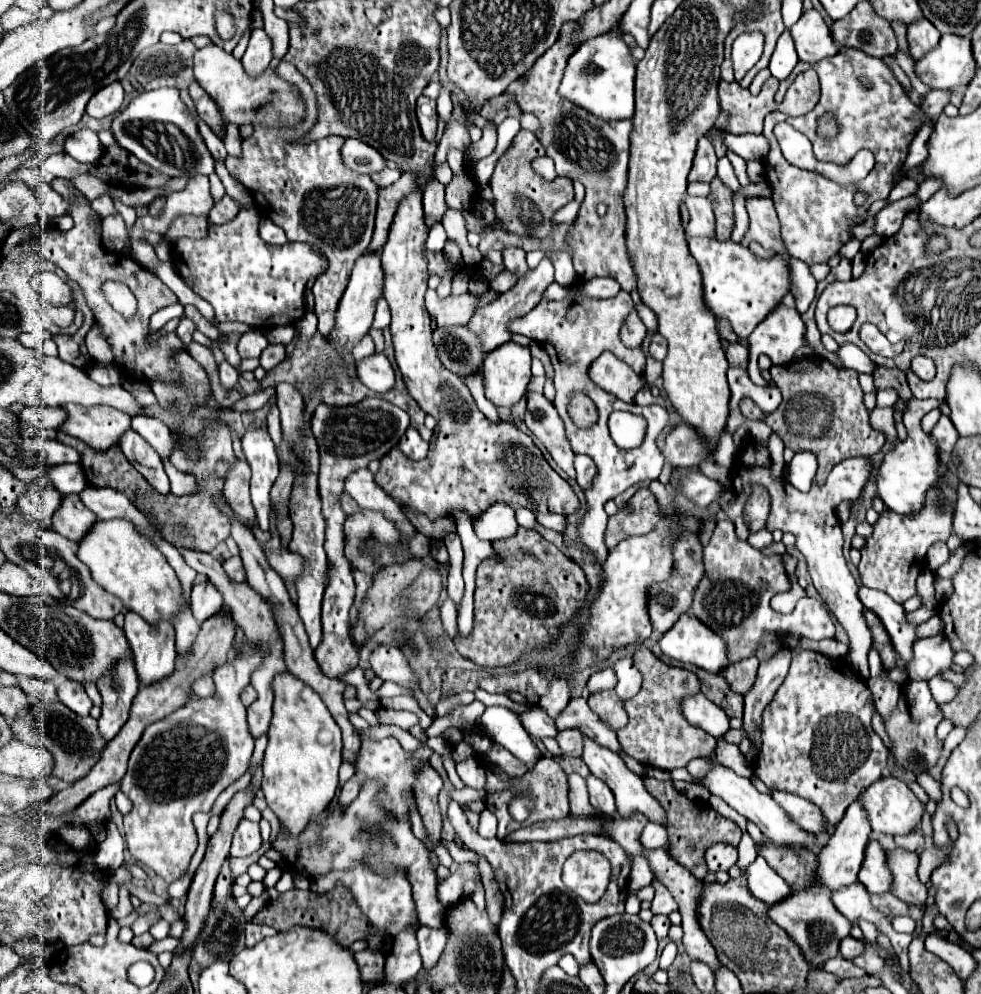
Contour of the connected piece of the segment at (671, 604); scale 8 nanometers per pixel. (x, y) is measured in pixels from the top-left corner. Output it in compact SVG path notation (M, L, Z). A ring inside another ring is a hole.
M682 529L672 545L672 559L674 559L674 563L672 563L670 579L662 581L662 583L654 583L650 587L650 595L648 595L648 615L650 615L650 623L652 623L656 635L666 633L678 621L678 617L690 609L694 589L704 575L702 545L700 545L698 535L688 529Z

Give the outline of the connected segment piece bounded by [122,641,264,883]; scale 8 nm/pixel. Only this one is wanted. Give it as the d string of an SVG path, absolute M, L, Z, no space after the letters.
M244 641L242 649L236 653L234 659L214 669L214 695L206 699L190 699L170 717L164 717L160 723L156 721L148 725L130 755L128 771L122 779L122 793L132 801L132 811L124 815L126 845L134 859L154 869L168 883L178 879L188 869L190 859L196 853L198 835L192 825L192 815L196 811L210 813L216 797L228 785L238 781L248 769L248 761L254 751L254 739L248 735L246 707L240 701L240 691L250 685L250 677L262 665L262 659L264 649Z

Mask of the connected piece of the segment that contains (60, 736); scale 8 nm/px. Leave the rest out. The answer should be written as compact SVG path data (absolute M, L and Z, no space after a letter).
M32 701L32 707L22 711L22 715L18 715L10 727L14 731L14 739L24 741L28 745L38 745L38 747L48 749L54 757L52 775L68 783L84 777L90 771L90 767L100 759L100 751L106 747L106 743L98 735L96 719L74 715L74 711L70 711L60 701L52 705Z

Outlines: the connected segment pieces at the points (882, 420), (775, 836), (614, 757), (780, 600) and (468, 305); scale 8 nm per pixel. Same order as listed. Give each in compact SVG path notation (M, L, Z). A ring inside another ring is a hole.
M876 407L870 415L870 423L874 429L884 431L888 441L896 439L896 429L894 429L894 409L892 407Z
M714 753L708 755L706 759L708 759L708 763L710 763L710 769L706 771L704 777L692 777L687 772L686 768L678 768L670 771L672 779L674 781L683 780L690 783L698 783L698 785L706 787L712 795L722 797L732 809L736 809L736 811L738 811L740 815L744 815L748 821L756 823L756 825L760 827L760 831L762 831L770 841L774 841L774 843L780 843L780 845L802 845L802 847L808 847L808 849L820 851L822 845L816 843L814 835L812 835L812 833L806 833L806 831L802 831L798 825L794 825L794 823L788 819L788 815L782 811L782 807L780 807L770 795L760 793L760 791L752 785L750 779L740 777L740 775L736 775L730 767L722 765L722 763L716 759Z
M584 737L582 761L588 765L590 773L594 773L594 775L600 777L602 781L606 781L606 785L612 789L612 793L614 793L614 797L616 797L618 815L628 817L630 813L642 813L642 815L646 815L650 821L666 825L664 809L660 807L660 803L658 803L654 797L650 797L650 793L646 791L646 787L644 787L644 783L642 783L642 777L636 775L636 773L632 773L632 771L626 767L626 763L620 759L618 753L608 751L608 747L602 747L600 743L594 743L594 739L590 739L590 737Z
M795 574L789 575L789 578L792 584L791 590L775 595L770 601L772 609L783 614L791 613L797 601L807 596L805 590L797 583Z
M464 293L460 297L446 297L444 309L440 315L436 315L436 321L440 321L440 327L456 325L456 323L468 323L470 317L476 313L476 299L470 293Z

